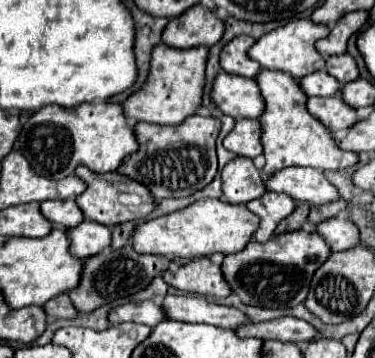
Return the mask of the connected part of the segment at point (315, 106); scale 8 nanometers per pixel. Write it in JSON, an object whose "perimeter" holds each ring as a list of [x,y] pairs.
{"perimeter":[[[310,97],[308,109],[314,117],[318,117],[330,131],[338,129],[350,129],[354,123],[358,123],[356,109],[346,105],[342,97]]]}

